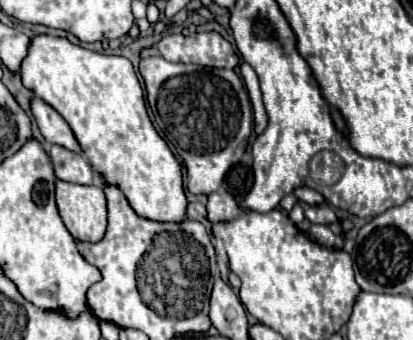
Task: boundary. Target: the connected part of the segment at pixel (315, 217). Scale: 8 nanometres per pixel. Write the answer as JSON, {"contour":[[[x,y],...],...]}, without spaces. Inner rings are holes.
{"contour":[[[300,203],[304,207],[304,213],[306,213],[306,219],[310,223],[336,223],[338,217],[334,217],[334,211],[330,209],[330,205],[318,205],[318,207],[310,207],[306,203]]]}

